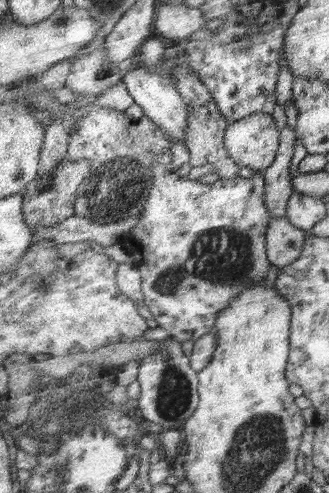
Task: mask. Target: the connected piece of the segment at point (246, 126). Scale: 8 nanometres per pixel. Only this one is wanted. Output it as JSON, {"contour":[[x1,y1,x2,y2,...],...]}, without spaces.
{"contour":[[258,113,236,123,230,123,225,132,225,147,240,166,264,172,274,164,281,146,281,129,272,115]]}

